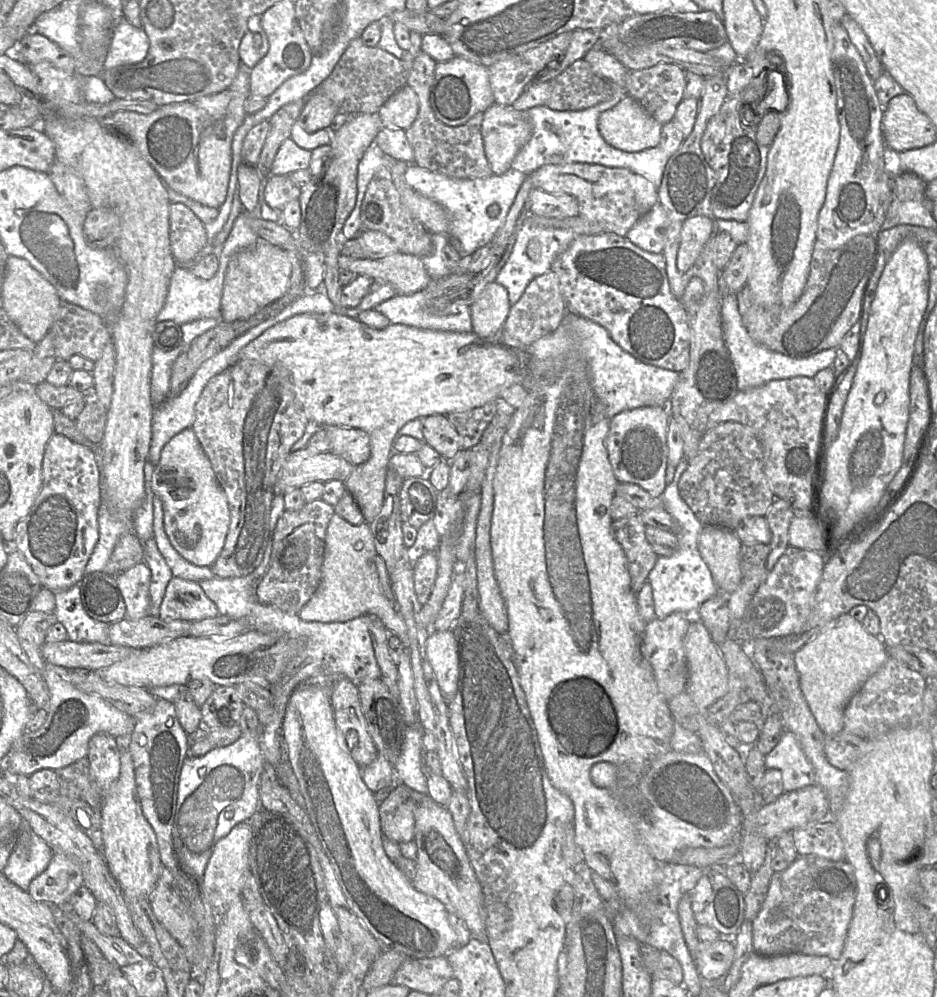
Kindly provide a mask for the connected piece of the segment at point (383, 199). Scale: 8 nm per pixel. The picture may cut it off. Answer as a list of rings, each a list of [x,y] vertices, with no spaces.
[[[389,166],[379,167],[372,176],[362,200],[360,218],[363,230],[379,231],[386,234],[396,243],[398,252],[424,257],[432,251],[432,234],[414,219],[402,204],[394,186]]]

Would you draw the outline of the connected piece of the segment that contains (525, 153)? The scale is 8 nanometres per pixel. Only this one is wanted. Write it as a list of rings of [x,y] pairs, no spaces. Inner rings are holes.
[[[615,83],[610,84],[612,85],[612,96],[608,100],[587,109],[556,111],[547,106],[536,106],[526,111],[532,125],[532,135],[512,161],[511,169],[529,175],[546,164],[599,164],[609,168],[626,168],[642,175],[658,189],[662,182],[665,167],[671,157],[670,154],[658,146],[641,152],[624,152],[607,144],[599,133],[598,119],[601,113],[613,108],[627,96],[626,89],[622,89],[620,85]]]

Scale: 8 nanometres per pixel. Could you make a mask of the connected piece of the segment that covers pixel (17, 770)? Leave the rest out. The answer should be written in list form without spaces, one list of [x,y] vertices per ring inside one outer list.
[[[45,663],[42,678],[50,692],[50,703],[47,717],[43,726],[34,732],[24,733],[14,742],[3,758],[2,767],[11,773],[30,776],[42,769],[58,770],[66,767],[88,754],[90,739],[97,733],[107,733],[114,738],[131,735],[134,731],[135,720],[129,714],[119,710],[107,700],[97,695],[84,693],[67,681],[69,669]]]

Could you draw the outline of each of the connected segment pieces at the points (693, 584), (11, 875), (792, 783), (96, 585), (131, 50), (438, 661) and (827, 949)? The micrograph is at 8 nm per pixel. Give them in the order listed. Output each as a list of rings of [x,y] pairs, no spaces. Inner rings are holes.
[[[682,460],[676,468],[671,465],[667,465],[666,468],[666,487],[662,494],[662,502],[664,509],[678,524],[675,533],[678,547],[671,556],[658,556],[654,567],[648,575],[647,581],[652,587],[654,610],[659,619],[664,619],[675,612],[694,616],[706,600],[714,597],[719,592],[713,581],[712,574],[698,549],[698,536],[703,524],[680,495],[679,481],[685,468],[685,460]]]
[[[32,833],[27,847],[16,845],[2,872],[9,881],[27,891],[31,881],[46,870],[52,857],[47,842]]]
[[[785,731],[779,743],[765,756],[767,769],[781,771],[785,792],[795,791],[814,783],[814,771],[798,738]]]
[[[104,572],[86,574],[80,582],[80,597],[94,620],[112,624],[125,618],[126,607],[115,576]]]
[[[123,18],[112,32],[104,69],[141,62],[147,55],[149,46],[143,28],[136,27]]]
[[[452,630],[435,631],[427,639],[428,661],[448,705],[454,697],[459,680],[459,653]]]
[[[816,855],[798,856],[784,871],[774,872],[760,912],[753,921],[753,946],[763,956],[800,953],[827,956],[833,961],[840,958],[856,899],[854,868],[847,861],[830,861]]]

